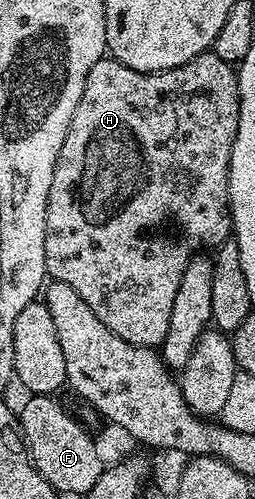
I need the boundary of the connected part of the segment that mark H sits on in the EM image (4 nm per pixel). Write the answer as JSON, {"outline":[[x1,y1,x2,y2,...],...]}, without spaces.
{"outline":[[207,50,200,53,196,58,192,58,184,66,176,66,175,68,169,68,163,72,141,72,140,70,132,70,113,58,98,60,96,66,92,66,92,70,88,70,88,82,84,86,84,94,80,94,80,103,76,105,76,114,72,114,72,122,68,126,68,134,64,138,64,146,60,146,60,154,56,158,56,170,52,170,52,186,48,190,48,206,46,207,46,237,44,238,46,274,50,280,59,280,68,286,72,286,72,290,76,290,76,294,80,294,80,298,84,298,84,302,88,302,88,306,92,306,92,314,96,314,96,318,100,318,100,322,104,322,104,326,108,326,108,330,112,330,112,334,120,334,120,338,124,338,124,342,132,342,136,346,144,346,145,348,153,349,157,349,164,342,164,338,168,334,168,318,172,318,172,302,176,299,176,289,180,286,180,278,184,275,184,266,188,266,188,262,193,260,196,254,201,253,203,249,205,249,202,247,209,242,210,227,214,224,213,218,210,217,210,207,213,206,214,199,216,199,217,196,225,197,228,192,230,155,232,154,232,146,236,138,236,130,238,129,239,114,238,73,235,65,224,62,224,58,216,58,216,54,213,50]]}

